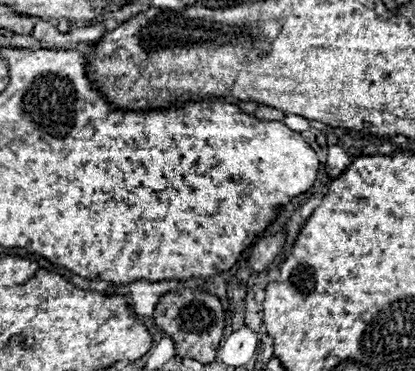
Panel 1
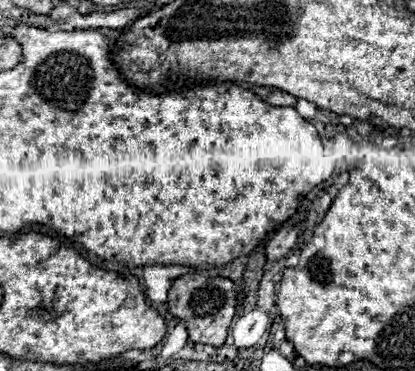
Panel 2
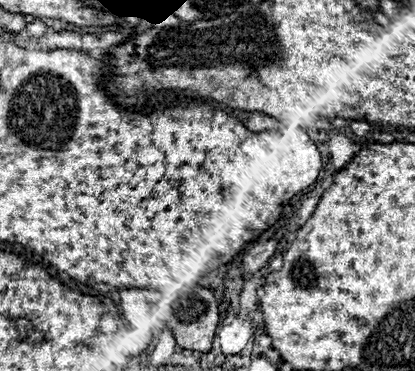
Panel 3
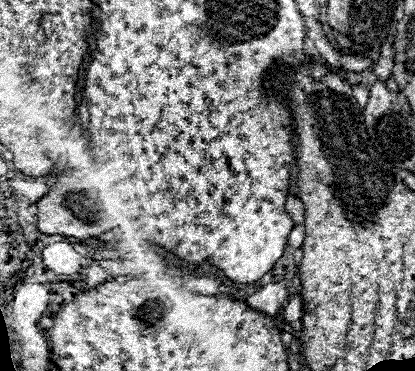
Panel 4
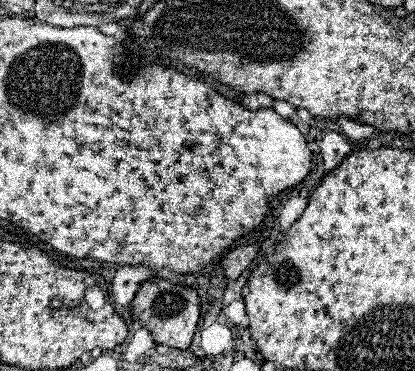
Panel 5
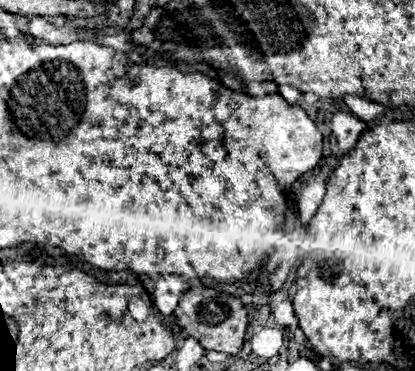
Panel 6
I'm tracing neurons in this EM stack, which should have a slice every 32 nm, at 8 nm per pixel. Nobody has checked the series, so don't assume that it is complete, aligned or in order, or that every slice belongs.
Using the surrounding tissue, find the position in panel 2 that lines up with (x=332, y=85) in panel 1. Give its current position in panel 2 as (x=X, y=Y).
(x=345, y=74)

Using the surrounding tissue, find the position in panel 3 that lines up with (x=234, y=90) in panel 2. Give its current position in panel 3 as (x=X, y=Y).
(x=219, y=114)

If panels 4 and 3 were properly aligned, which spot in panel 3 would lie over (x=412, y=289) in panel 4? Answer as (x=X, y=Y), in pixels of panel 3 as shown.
(x=358, y=26)

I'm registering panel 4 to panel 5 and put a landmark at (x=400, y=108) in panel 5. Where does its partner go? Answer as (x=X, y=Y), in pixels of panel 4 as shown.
(x=328, y=349)

